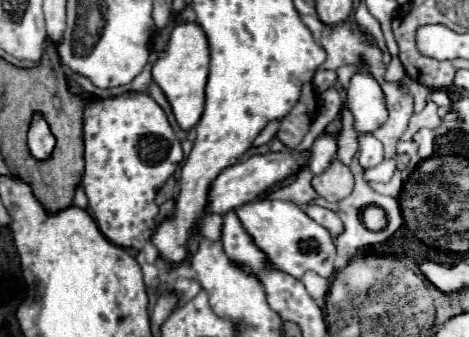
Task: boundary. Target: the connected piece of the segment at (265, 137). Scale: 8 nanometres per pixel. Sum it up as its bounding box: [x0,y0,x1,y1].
[253,120,281,146]

